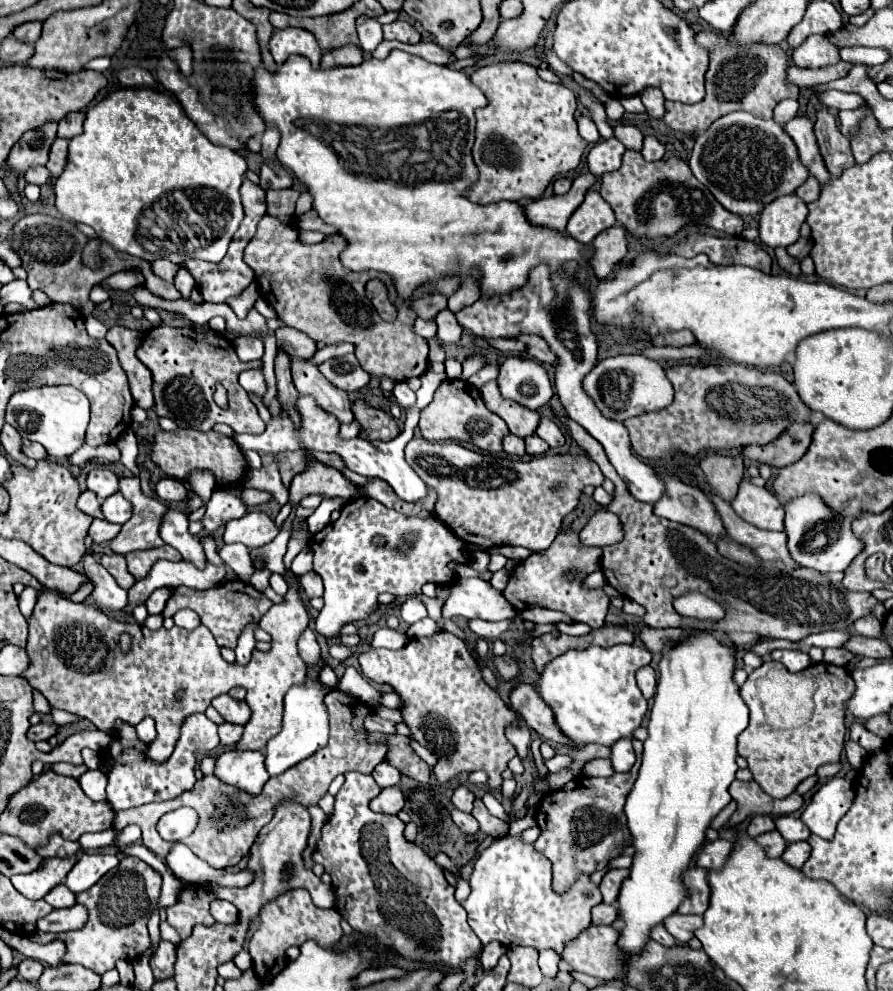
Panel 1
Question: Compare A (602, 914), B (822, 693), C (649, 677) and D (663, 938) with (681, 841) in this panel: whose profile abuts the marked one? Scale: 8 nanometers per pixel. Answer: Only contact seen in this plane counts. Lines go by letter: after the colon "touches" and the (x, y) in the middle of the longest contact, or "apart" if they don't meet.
A: touches (618, 910)
B: touches (748, 719)
C: touches (655, 687)
D: touches (651, 928)

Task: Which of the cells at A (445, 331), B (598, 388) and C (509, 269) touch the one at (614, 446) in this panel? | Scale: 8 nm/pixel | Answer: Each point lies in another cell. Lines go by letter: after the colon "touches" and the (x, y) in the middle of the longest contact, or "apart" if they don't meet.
A: touches (458, 322)
B: touches (593, 400)
C: touches (550, 269)

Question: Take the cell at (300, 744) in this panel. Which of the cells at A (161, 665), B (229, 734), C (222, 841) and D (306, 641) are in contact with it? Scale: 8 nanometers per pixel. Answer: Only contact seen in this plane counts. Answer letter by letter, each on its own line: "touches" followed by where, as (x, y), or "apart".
A: touches (283, 708)
B: apart
C: touches (319, 749)
D: touches (314, 662)

